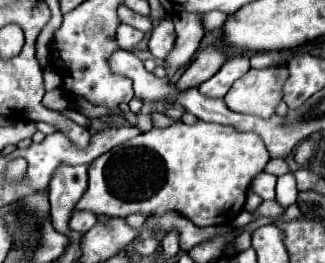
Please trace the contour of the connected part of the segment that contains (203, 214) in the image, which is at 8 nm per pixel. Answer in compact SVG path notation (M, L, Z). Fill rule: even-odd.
M202 120L192 126L172 124L168 128L152 128L150 132L138 134L112 148L88 166L88 188L74 210L88 210L96 216L104 214L110 218L126 218L132 212L144 212L148 218L176 212L196 226L230 226L244 208L246 190L252 178L264 170L268 160L266 146L252 132L240 134L230 126L208 124Z

